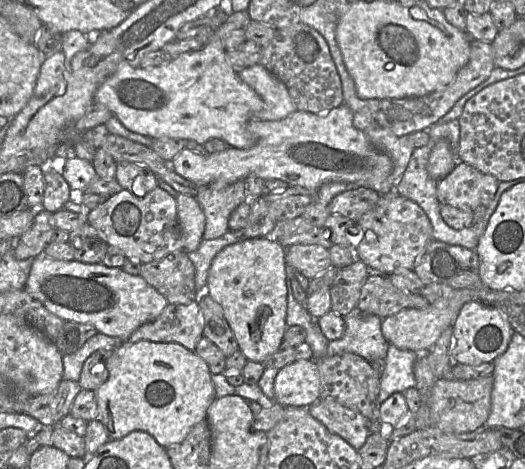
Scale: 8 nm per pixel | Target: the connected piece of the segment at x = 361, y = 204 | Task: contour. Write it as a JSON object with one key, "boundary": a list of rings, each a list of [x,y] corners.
{"boundary":[[[357,187],[338,194],[327,207],[331,215],[341,215],[357,223],[376,206],[380,197],[375,190]]]}

